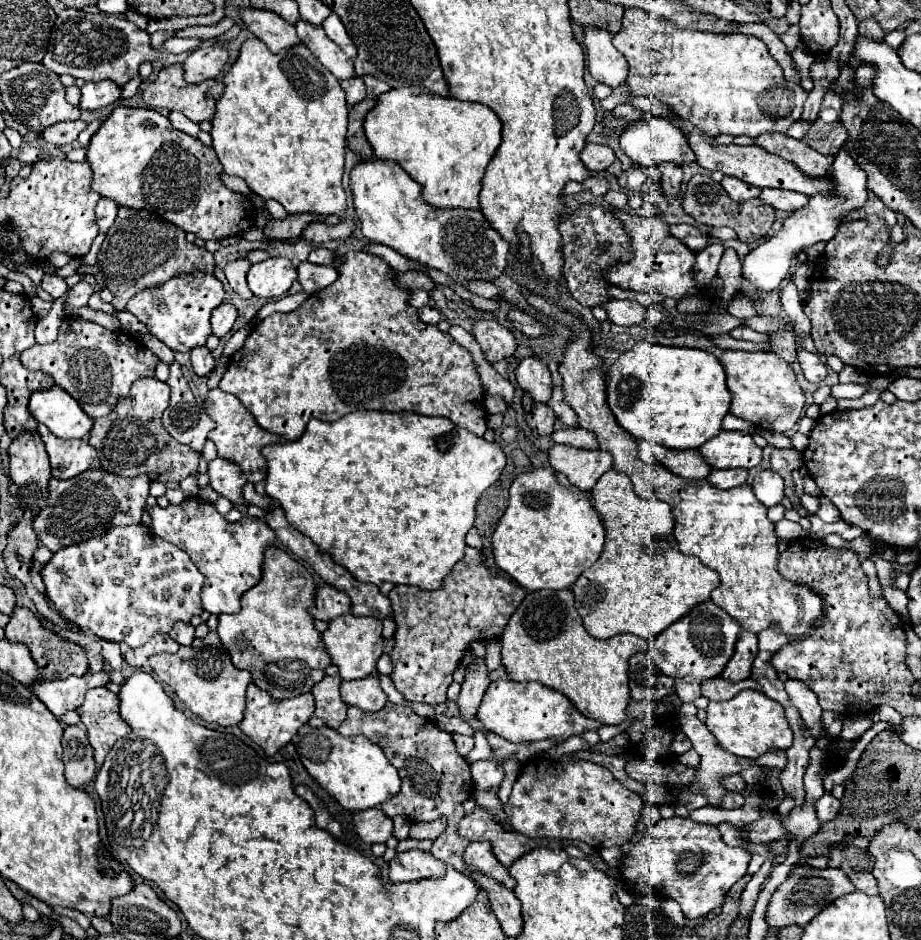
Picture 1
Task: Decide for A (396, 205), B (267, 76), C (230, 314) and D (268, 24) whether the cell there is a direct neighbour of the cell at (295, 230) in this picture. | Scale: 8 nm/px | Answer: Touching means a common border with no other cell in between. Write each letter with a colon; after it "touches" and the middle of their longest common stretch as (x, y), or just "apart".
A: apart
B: touches (305, 212)
C: apart
D: apart

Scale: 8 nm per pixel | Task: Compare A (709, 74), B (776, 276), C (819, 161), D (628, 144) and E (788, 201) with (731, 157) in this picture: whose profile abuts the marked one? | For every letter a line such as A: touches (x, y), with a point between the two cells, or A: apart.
A: touches (698, 128)
B: touches (825, 195)
C: touches (791, 162)
D: touches (686, 138)
E: touches (787, 189)

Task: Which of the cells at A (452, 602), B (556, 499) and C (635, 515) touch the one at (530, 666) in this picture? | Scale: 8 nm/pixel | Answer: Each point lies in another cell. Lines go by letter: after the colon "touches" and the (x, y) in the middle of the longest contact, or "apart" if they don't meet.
A: touches (512, 614)
B: touches (549, 589)
C: touches (595, 637)

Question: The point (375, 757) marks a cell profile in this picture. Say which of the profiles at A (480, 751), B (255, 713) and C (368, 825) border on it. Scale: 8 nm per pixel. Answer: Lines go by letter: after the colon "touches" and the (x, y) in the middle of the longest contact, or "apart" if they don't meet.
A: apart
B: touches (298, 731)
C: touches (365, 808)

